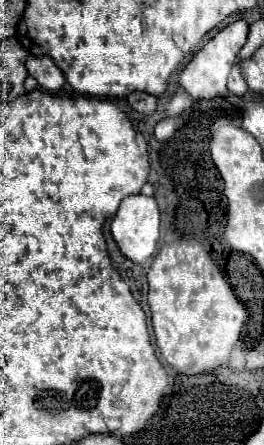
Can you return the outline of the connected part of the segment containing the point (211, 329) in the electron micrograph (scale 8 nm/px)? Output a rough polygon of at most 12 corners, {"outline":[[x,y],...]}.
{"outline":[[198,239],[148,269],[162,357],[224,365],[248,315]]}

